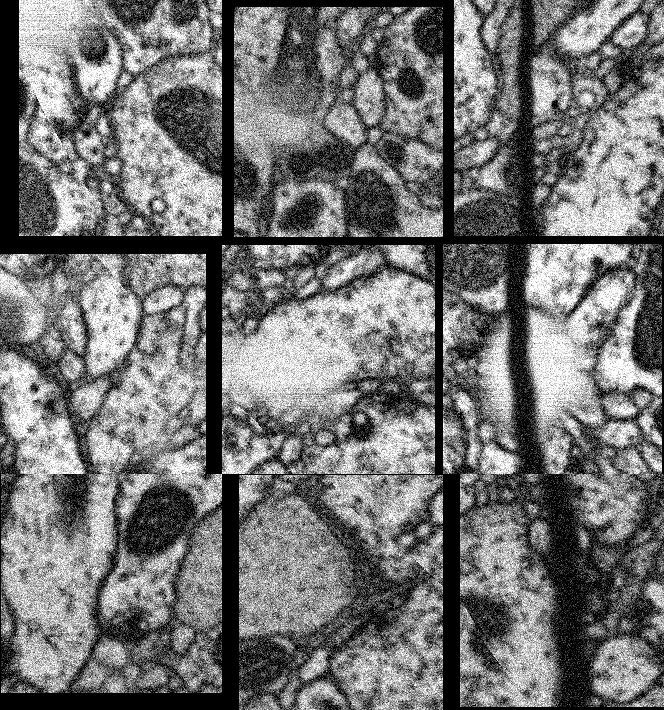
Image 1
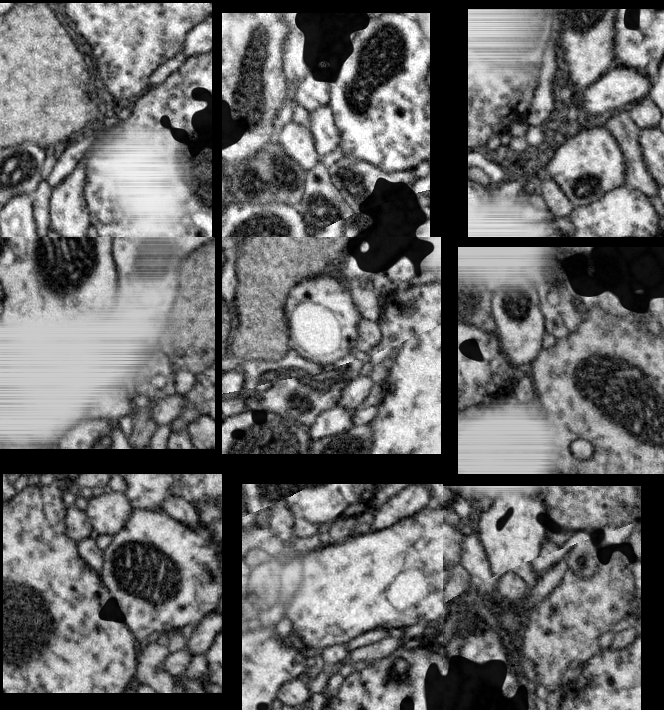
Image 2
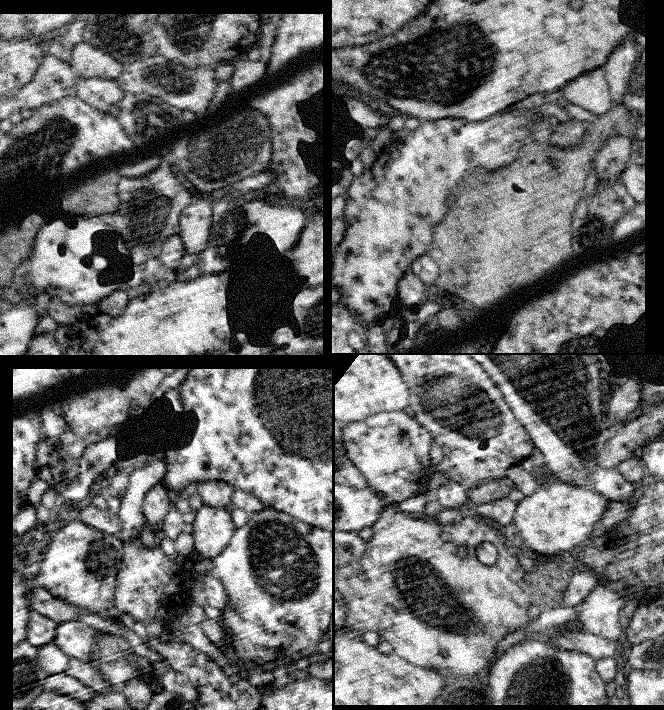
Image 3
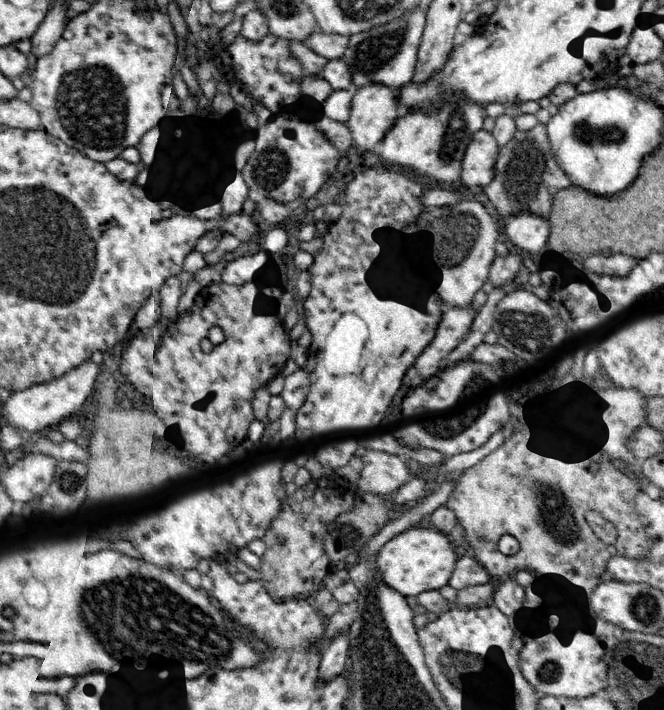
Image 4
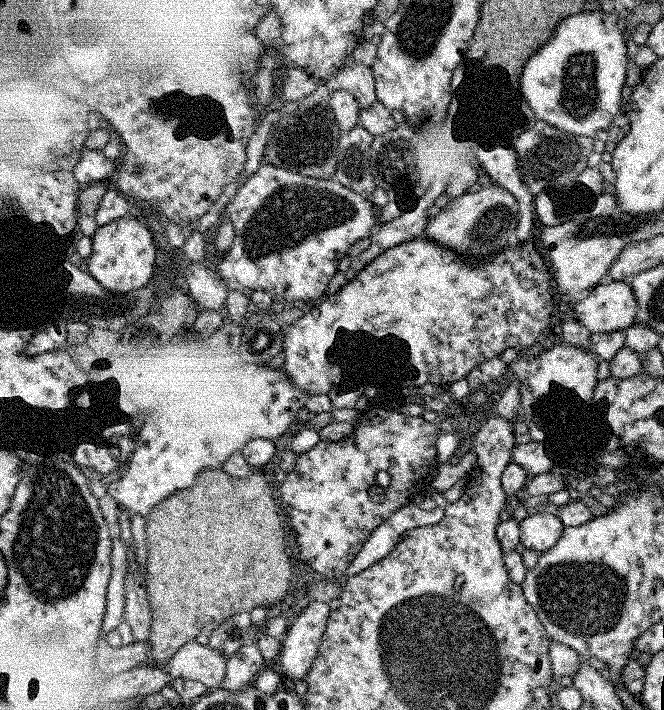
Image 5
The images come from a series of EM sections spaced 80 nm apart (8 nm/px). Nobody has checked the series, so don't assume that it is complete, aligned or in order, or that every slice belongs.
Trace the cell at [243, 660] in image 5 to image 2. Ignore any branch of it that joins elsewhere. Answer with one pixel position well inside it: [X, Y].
[17, 235]

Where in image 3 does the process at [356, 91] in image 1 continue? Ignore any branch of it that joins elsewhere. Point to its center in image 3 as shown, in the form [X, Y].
[100, 93]

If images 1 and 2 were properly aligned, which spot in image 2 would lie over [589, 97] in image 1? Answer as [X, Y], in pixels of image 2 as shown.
[362, 334]

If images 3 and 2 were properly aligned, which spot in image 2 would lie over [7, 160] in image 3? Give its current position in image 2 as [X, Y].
[376, 34]

